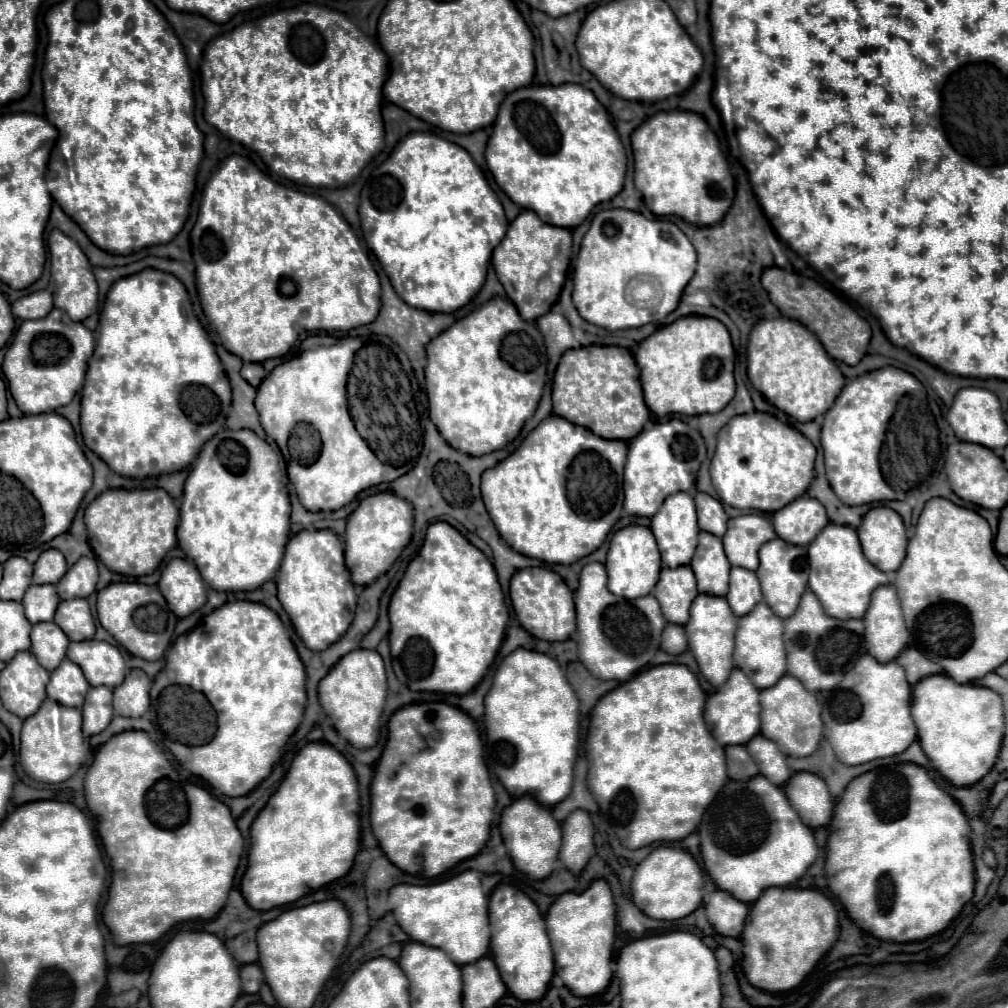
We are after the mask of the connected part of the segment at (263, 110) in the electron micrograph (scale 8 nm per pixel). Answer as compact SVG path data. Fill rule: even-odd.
M309 7L309 9L285 9L264 15L247 25L235 27L231 33L223 33L219 37L213 37L207 43L203 63L201 63L201 89L205 97L205 121L217 127L225 137L253 149L261 155L265 165L275 171L279 177L285 177L289 181L297 181L301 185L309 187L345 187L351 183L361 169L367 165L367 161L383 149L383 119L381 119L381 87L387 79L387 55L381 51L377 43L373 43L367 35L363 35L355 23L351 23L343 13L327 9L327 7Z

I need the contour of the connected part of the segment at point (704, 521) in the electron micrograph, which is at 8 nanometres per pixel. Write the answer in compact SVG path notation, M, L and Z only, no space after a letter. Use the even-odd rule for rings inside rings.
M697 491L695 493L695 505L697 505L697 517L699 517L699 527L703 531L709 531L717 537L723 537L725 527L727 527L727 513L723 511L723 505L713 499L707 493Z

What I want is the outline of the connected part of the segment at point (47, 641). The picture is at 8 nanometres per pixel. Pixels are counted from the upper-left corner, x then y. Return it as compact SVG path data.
M53 621L33 625L31 651L33 655L37 655L37 661L47 671L53 671L65 659L67 645L69 645L67 635Z

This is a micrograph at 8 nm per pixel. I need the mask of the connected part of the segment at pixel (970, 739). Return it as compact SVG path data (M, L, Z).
M945 673L929 675L913 685L911 715L923 753L953 785L973 785L993 767L1003 741L1003 701L993 689L961 685Z

